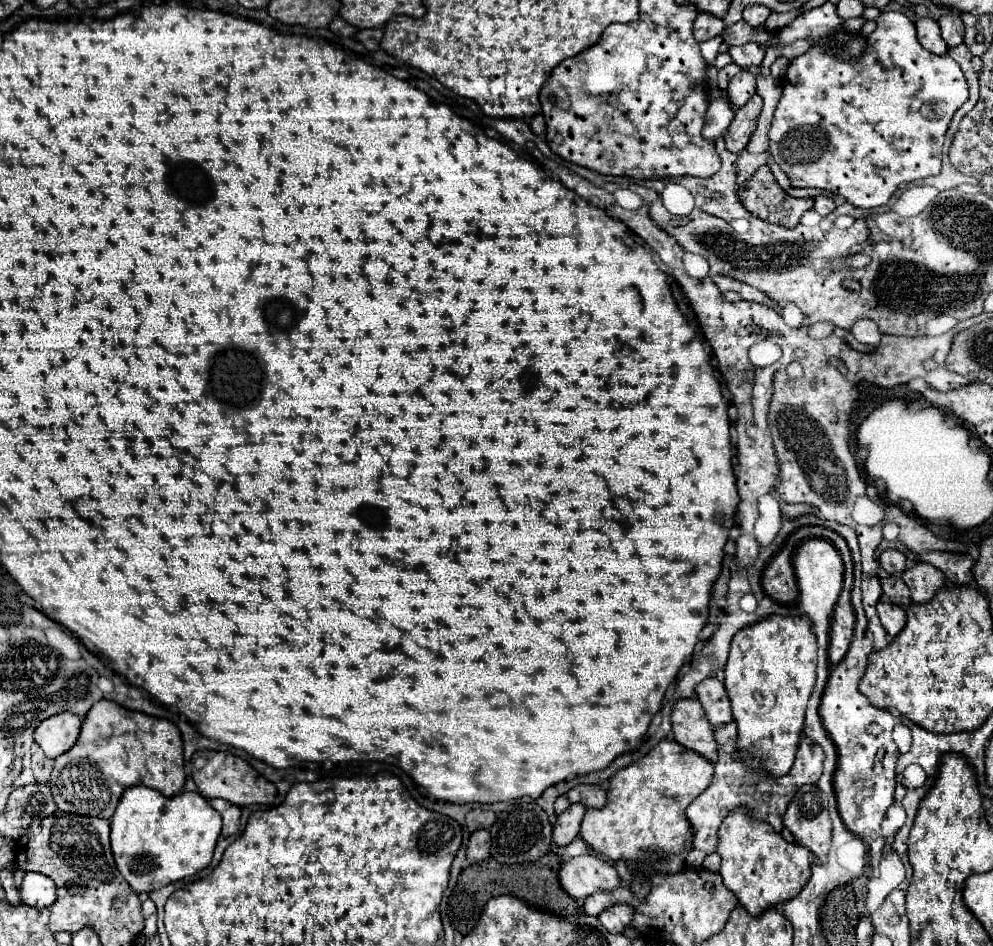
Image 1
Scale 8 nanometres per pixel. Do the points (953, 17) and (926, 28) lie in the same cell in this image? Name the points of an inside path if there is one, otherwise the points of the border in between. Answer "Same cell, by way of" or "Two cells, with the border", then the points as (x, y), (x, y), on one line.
Two cells, with the border (938, 22), (941, 38), (943, 39), (943, 42), (947, 44), (948, 48)

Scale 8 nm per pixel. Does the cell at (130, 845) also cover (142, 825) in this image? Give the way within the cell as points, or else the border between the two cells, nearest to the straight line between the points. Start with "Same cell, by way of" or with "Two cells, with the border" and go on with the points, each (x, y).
Same cell, by way of (132, 831)

